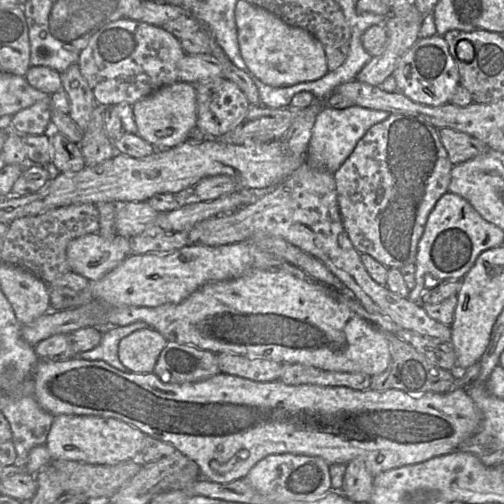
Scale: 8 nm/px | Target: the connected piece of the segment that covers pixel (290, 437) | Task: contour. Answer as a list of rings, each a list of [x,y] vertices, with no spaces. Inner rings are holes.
[[[78,357],[59,362],[39,360],[31,378],[35,399],[53,416],[98,416],[126,422],[146,435],[173,445],[199,465],[201,477],[217,483],[244,479],[261,459],[283,453],[317,456],[328,464],[347,464],[359,459],[374,478],[387,470],[458,450],[482,421],[466,389],[412,396],[396,389],[359,391],[340,386],[287,385],[279,380],[259,382],[223,373],[198,382],[175,384],[162,382],[153,372],[122,372],[103,360]]]

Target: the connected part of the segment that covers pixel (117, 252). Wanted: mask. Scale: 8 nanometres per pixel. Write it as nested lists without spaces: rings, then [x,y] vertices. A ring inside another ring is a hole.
[[[99,233],[83,235],[71,240],[66,248],[70,271],[83,276],[91,283],[112,271],[129,255],[131,255],[129,239],[119,234],[112,239],[104,238]]]

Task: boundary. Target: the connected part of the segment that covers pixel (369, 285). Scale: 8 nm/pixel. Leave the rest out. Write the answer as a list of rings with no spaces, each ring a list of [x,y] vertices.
[[[305,161],[288,178],[273,187],[269,192],[260,194],[252,203],[225,215],[209,218],[197,223],[189,233],[189,245],[221,246],[238,242],[250,241],[256,232],[263,232],[280,237],[313,255],[322,261],[342,283],[345,290],[357,299],[368,311],[378,313],[391,319],[403,329],[411,330],[421,335],[430,336],[443,341],[450,341],[451,329],[438,322],[425,312],[422,304],[413,302],[391,292],[385,285],[374,281],[361,262],[360,253],[354,248],[344,230],[337,202],[336,185],[333,174],[311,167]]]

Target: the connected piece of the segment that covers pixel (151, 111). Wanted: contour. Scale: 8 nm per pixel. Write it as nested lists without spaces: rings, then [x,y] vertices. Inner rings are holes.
[[[178,80],[165,85],[133,105],[137,134],[157,149],[172,149],[184,143],[189,132],[196,127],[197,101],[193,84]]]

